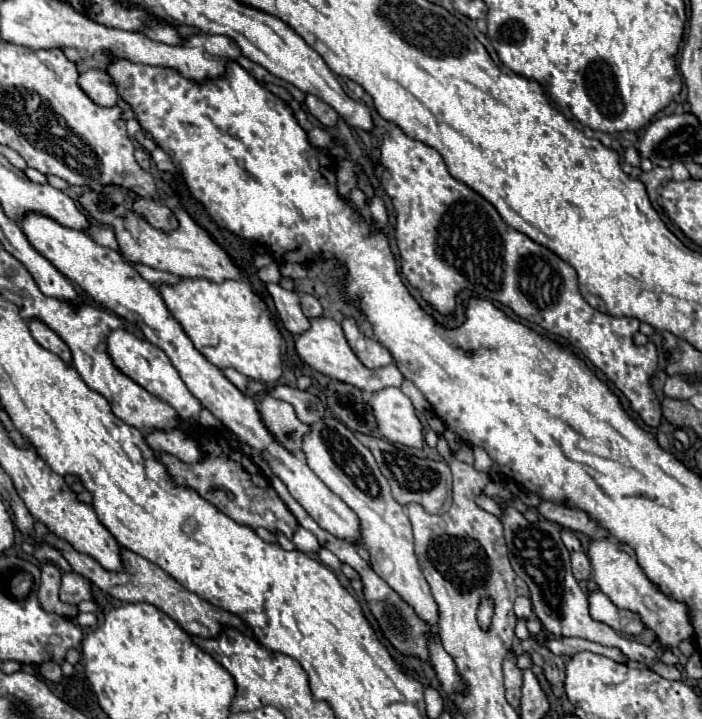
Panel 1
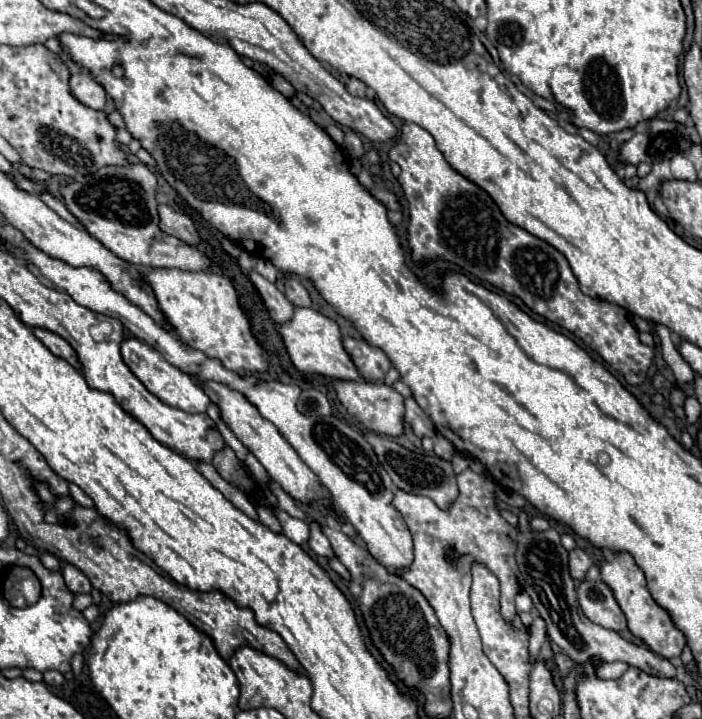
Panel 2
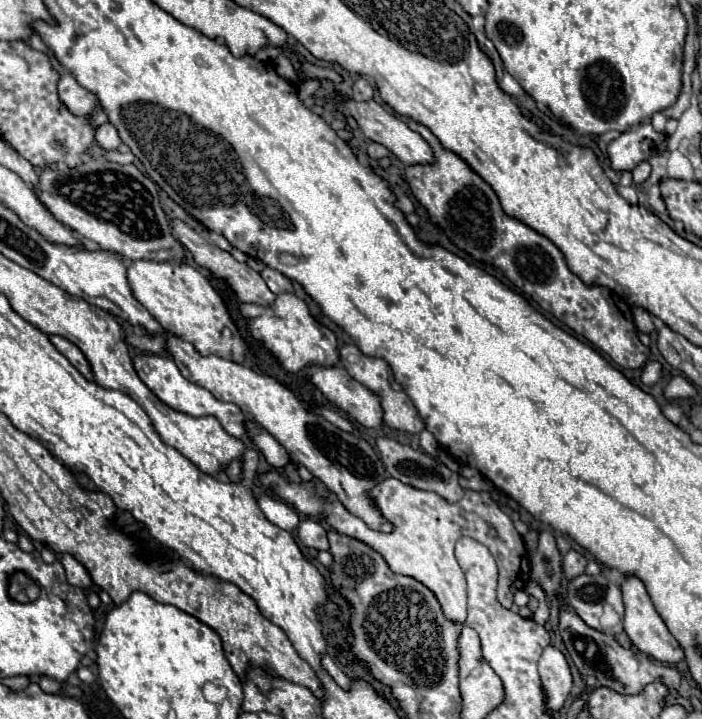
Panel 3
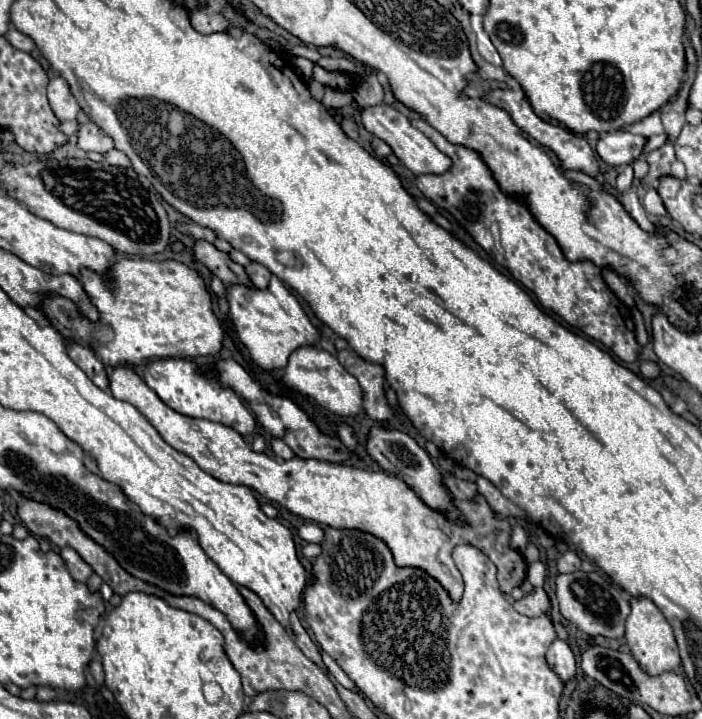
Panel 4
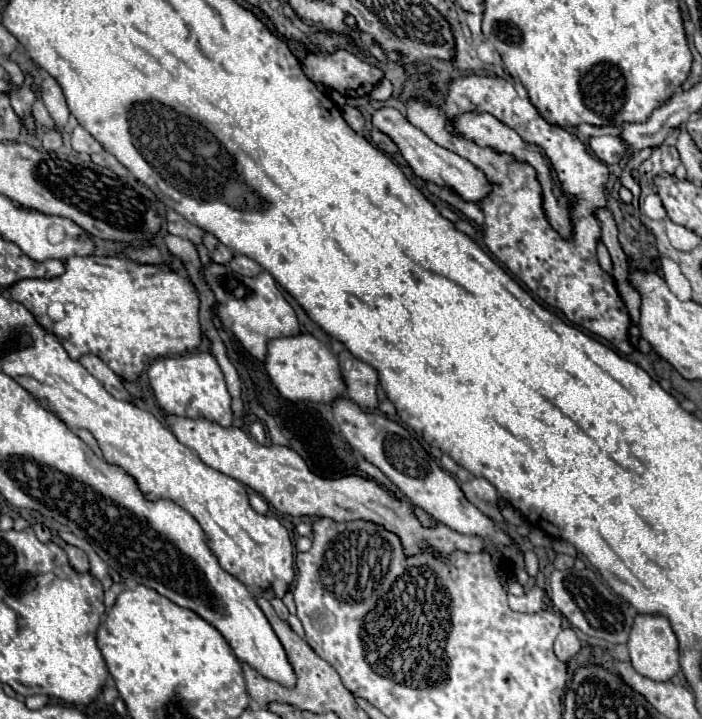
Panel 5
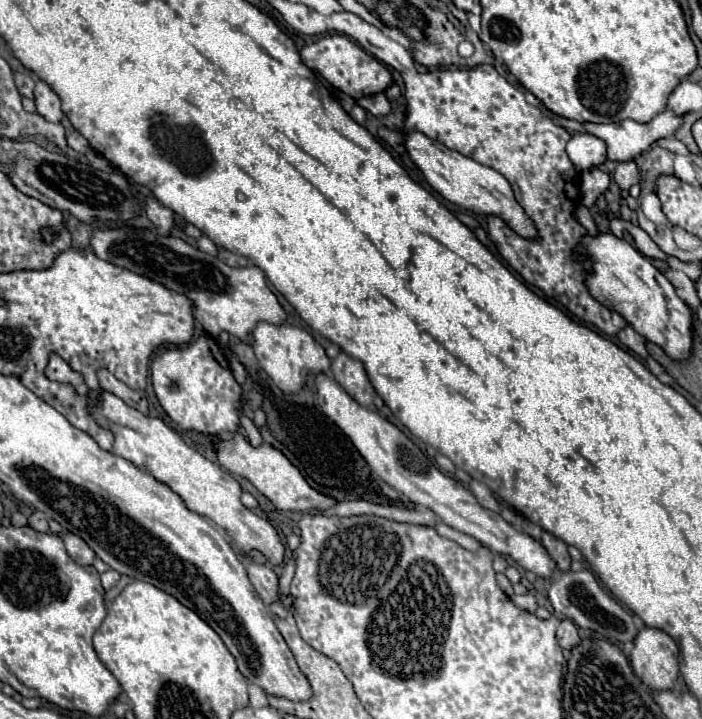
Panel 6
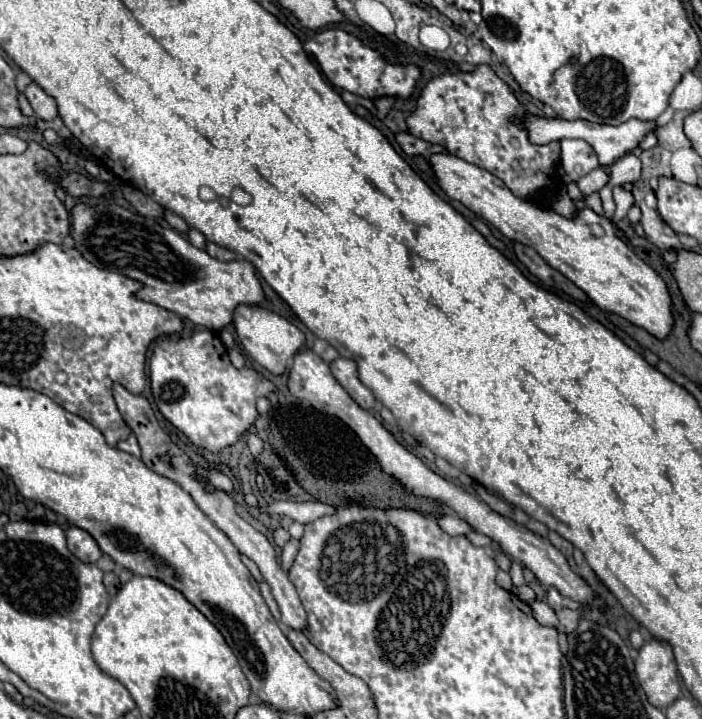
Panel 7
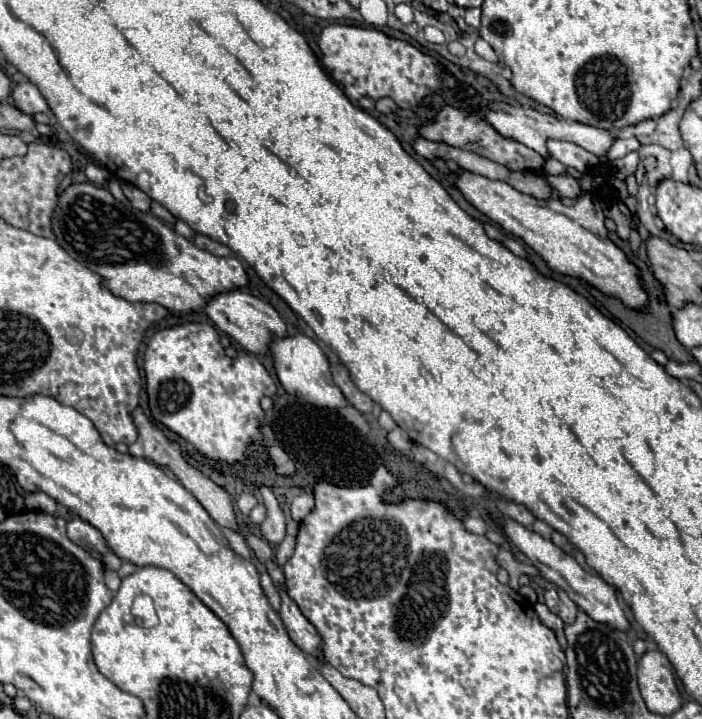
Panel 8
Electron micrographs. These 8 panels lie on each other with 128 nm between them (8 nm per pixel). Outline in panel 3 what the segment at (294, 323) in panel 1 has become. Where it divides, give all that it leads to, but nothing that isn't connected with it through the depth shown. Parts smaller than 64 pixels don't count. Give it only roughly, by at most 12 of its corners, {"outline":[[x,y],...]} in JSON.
{"outline":[[170,220],[196,264],[232,286],[242,302],[272,306],[276,294],[248,264]]}

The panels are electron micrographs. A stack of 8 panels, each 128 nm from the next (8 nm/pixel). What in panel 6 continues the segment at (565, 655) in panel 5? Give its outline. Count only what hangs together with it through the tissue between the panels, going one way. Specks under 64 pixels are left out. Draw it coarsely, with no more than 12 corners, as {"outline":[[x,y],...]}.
{"outline":[[570,620],[560,622],[556,638],[560,648],[572,650],[582,642]]}

